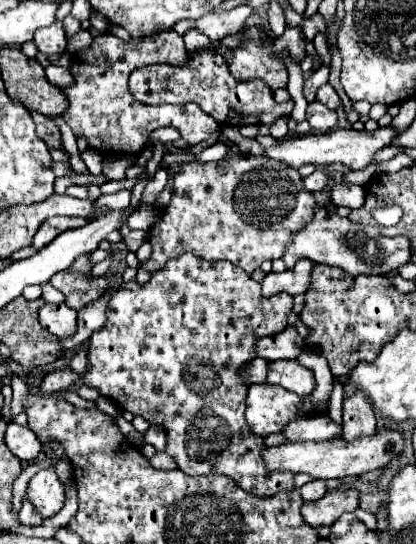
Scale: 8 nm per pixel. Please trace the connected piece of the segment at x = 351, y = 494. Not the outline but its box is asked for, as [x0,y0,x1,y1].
[302,490,358,528]

